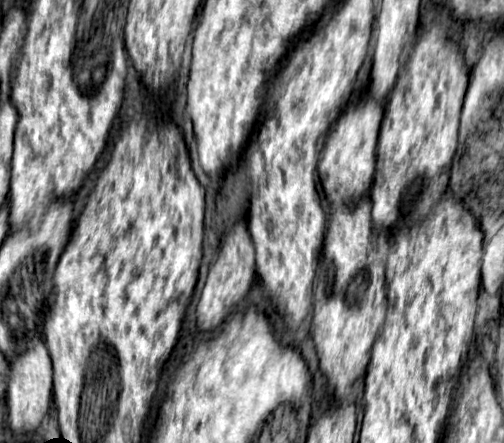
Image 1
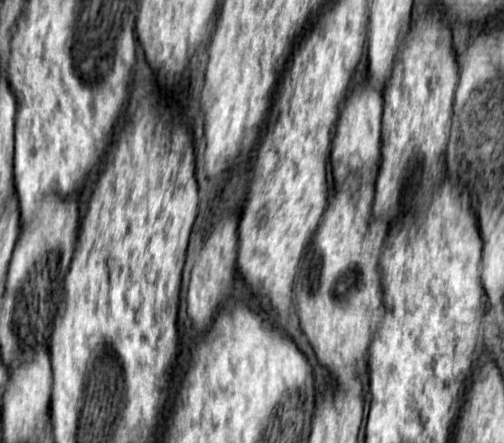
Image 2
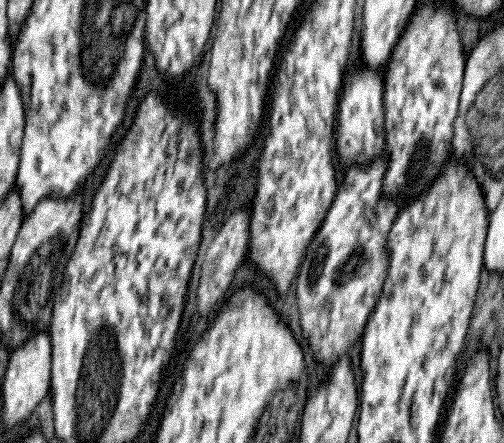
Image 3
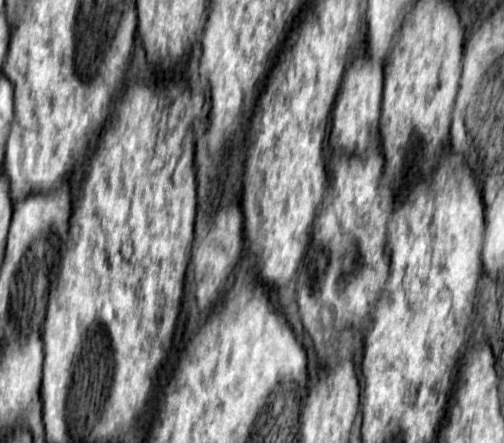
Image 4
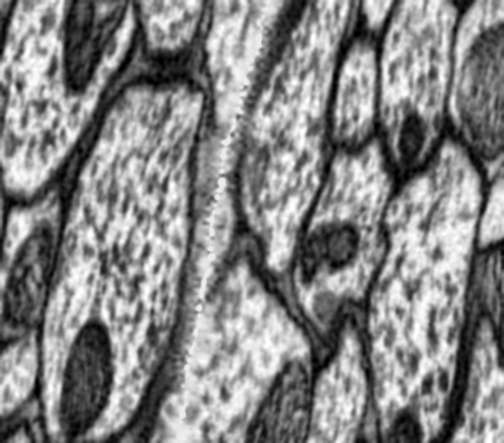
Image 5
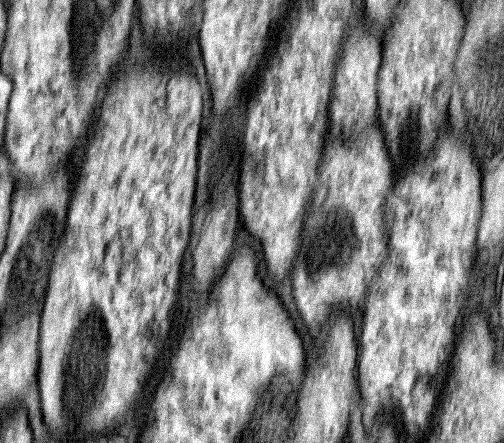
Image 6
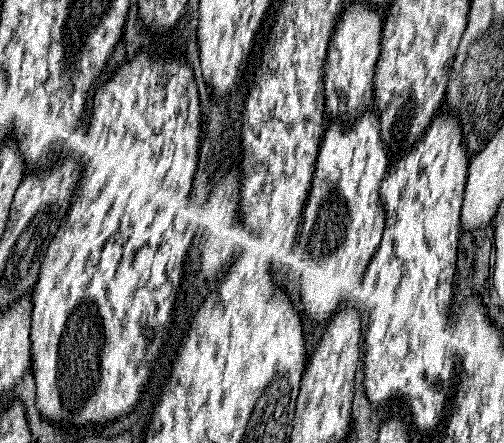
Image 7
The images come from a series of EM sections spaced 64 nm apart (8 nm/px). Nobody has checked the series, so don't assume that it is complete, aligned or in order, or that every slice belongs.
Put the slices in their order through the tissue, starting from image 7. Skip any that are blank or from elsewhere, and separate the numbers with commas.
7, 6, 5, 4, 3, 2, 1

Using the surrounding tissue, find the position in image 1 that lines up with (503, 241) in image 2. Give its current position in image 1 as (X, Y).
(503, 233)

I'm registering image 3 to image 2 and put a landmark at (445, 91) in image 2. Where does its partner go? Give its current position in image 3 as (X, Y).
(453, 92)

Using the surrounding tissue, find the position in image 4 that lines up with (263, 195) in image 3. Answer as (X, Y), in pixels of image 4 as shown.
(254, 195)

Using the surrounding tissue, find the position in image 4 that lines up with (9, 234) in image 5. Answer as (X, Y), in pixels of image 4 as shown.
(15, 225)

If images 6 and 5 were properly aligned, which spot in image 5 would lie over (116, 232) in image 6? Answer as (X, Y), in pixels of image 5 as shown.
(111, 241)

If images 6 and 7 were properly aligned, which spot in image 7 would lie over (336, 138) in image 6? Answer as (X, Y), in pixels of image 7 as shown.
(336, 133)

